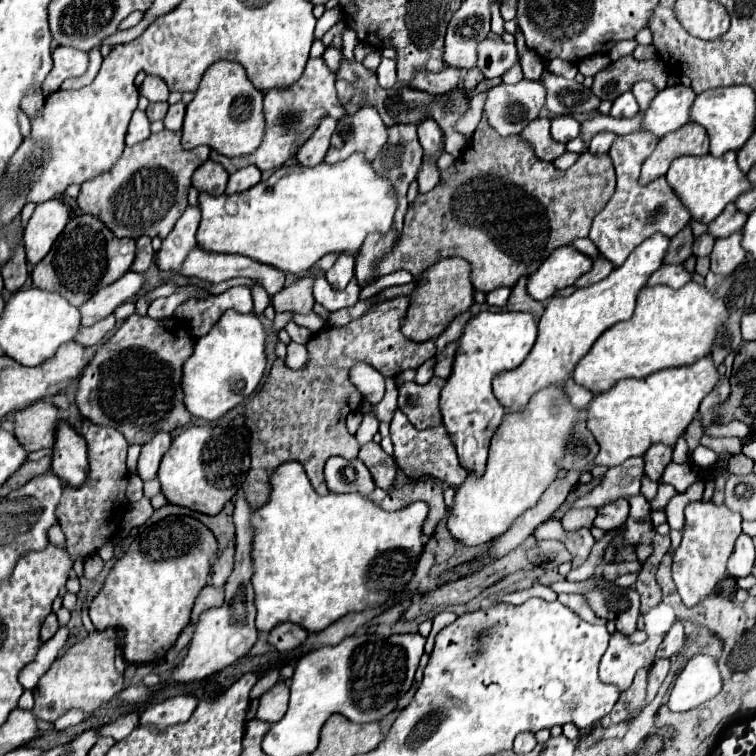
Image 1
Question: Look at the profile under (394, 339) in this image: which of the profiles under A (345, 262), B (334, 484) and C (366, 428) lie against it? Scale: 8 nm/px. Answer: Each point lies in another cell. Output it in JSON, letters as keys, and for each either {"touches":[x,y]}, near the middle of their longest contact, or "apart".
{"A":"apart","B":{"touches":[326,462]},"C":{"touches":[356,440]}}

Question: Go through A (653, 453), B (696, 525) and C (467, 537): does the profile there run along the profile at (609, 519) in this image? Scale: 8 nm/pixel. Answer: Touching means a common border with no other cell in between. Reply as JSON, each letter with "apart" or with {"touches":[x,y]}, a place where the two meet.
{"A":"apart","B":"apart","C":"apart"}

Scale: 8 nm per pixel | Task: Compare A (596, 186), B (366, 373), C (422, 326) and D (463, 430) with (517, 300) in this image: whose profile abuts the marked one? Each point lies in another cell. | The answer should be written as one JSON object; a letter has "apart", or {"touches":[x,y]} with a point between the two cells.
{"A":{"touches":[519,279]},"B":"apart","C":"apart","D":{"touches":[522,311]}}

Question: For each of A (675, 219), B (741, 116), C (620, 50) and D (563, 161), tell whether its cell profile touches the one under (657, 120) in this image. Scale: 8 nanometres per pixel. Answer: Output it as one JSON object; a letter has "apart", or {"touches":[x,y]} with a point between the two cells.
{"A":{"touches":[650,132]},"B":{"touches":[690,108]},"C":"apart","D":"apart"}

